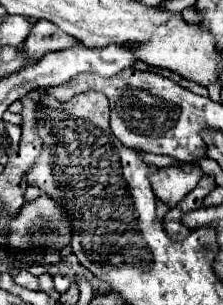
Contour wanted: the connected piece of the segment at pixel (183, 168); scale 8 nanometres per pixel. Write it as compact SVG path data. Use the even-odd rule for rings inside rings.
M176 161L172 167L160 167L160 171L150 173L150 181L156 199L164 201L172 209L186 193L198 185L198 179L202 179L202 175L204 171L200 165L186 165Z

